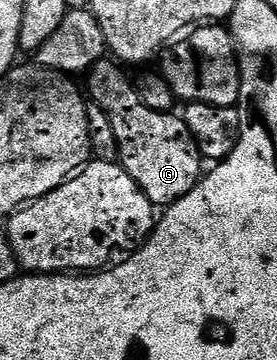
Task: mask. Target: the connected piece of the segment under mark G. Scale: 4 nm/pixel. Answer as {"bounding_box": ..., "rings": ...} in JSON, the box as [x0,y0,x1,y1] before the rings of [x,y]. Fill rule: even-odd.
{"bounding_box":[91,61,205,209],"rings":[[[104,61],[92,67],[91,95],[94,106],[105,112],[119,142],[121,165],[137,181],[156,208],[166,209],[196,187],[205,174],[205,160],[189,133],[187,123],[175,113],[157,113],[143,103],[138,86],[127,80],[124,68],[115,61]]]}

